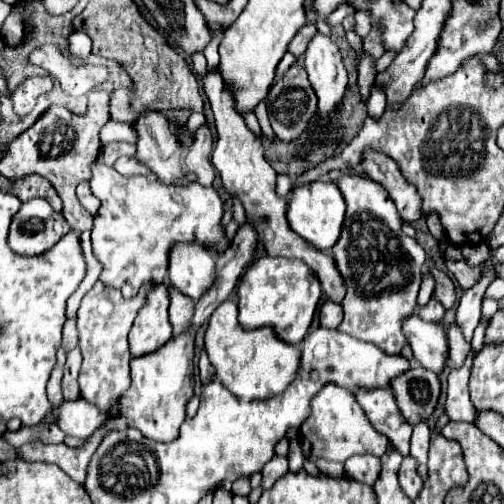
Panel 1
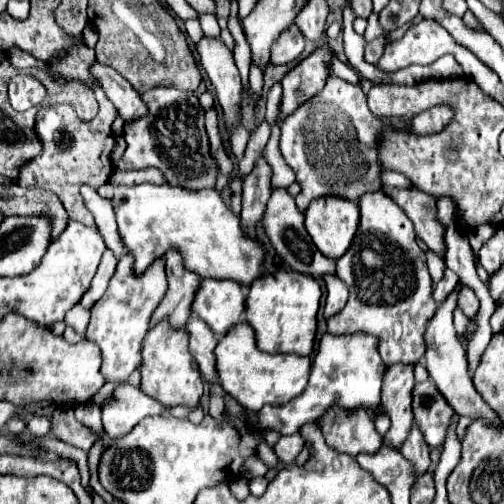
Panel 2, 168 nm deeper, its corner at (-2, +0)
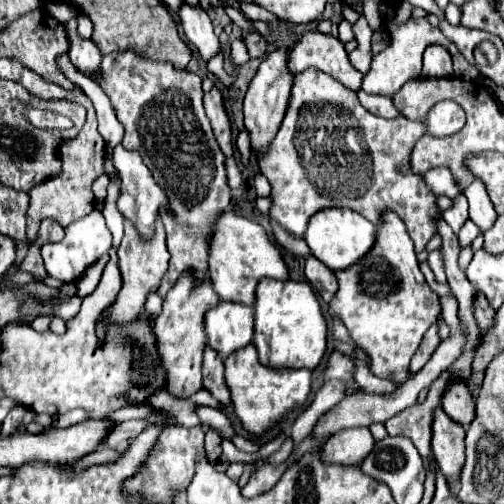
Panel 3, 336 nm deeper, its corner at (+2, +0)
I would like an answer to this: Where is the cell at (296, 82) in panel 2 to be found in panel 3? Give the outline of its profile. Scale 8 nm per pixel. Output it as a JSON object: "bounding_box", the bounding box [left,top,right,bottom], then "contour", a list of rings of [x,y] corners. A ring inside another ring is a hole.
{"bounding_box":[288,32,362,92],"contour":[[[304,32],[288,58],[288,68],[292,74],[300,74],[306,68],[318,68],[326,74],[336,74],[336,78],[358,92],[362,88],[362,72],[358,72],[344,50],[344,44],[332,34]]]}

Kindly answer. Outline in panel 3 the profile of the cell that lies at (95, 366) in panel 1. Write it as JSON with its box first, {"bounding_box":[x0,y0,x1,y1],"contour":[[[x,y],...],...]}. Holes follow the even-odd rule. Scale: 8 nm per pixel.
{"bounding_box":[98,220,170,338],"contour":[[[124,220],[124,238],[118,248],[118,266],[122,272],[124,286],[122,286],[116,302],[110,306],[108,316],[102,318],[98,324],[100,338],[104,338],[104,332],[110,322],[116,322],[116,324],[132,322],[144,310],[146,296],[148,296],[148,292],[158,290],[160,280],[168,268],[168,260],[170,260],[170,254],[166,250],[166,232],[164,232],[164,226],[160,220],[156,220],[156,230],[154,230],[152,238],[140,238],[140,234],[136,234],[136,228],[132,226],[132,222]]]}

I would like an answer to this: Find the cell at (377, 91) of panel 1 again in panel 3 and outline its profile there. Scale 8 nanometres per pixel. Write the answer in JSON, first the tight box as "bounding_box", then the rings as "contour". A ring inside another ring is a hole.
{"bounding_box":[424,46,452,78],"contour":[[[428,46],[424,52],[424,72],[426,78],[446,78],[452,76],[452,58],[444,46]]]}

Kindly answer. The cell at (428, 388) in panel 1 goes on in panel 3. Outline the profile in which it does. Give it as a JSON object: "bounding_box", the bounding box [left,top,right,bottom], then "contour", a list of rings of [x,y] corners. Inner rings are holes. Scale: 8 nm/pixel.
{"bounding_box":[432,408,466,486],"contour":[[[438,408],[432,424],[432,454],[450,486],[460,482],[460,470],[464,468],[464,436],[466,430]]]}

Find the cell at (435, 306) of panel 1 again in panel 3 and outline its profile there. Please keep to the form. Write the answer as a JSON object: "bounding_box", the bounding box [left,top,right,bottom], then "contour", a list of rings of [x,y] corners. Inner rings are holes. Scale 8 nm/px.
{"bounding_box":[428,250,446,284],"contour":[[[440,250],[430,252],[428,262],[430,262],[430,268],[432,268],[432,270],[434,270],[434,274],[436,274],[436,280],[444,284],[444,282],[446,282],[446,274],[444,274],[444,258],[442,258]]]}

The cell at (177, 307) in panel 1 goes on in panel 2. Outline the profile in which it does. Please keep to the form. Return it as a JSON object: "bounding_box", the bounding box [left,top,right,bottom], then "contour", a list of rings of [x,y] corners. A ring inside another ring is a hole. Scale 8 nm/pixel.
{"bounding_box":[184,316,218,384],"contour":[[[190,316],[184,330],[188,330],[188,344],[190,344],[190,354],[196,358],[202,376],[212,384],[216,382],[216,368],[214,368],[214,348],[218,344],[218,334],[212,334],[200,318]]]}

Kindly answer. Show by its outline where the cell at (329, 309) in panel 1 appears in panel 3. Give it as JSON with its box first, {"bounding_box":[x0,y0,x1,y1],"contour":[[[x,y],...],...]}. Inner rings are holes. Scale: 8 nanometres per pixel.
{"bounding_box":[304,256,338,302],"contour":[[[308,256],[304,274],[306,274],[306,280],[310,282],[310,286],[314,288],[314,292],[318,292],[324,302],[330,302],[334,298],[334,294],[338,290],[338,282],[336,282],[334,272],[328,270],[328,266],[320,266],[320,262],[316,262],[316,258]]]}

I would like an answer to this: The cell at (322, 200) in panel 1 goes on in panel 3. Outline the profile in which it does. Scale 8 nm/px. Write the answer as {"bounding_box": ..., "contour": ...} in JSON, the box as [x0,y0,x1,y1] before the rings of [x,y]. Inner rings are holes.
{"bounding_box":[304,208,376,270],"contour":[[[326,208],[316,212],[310,222],[308,222],[308,230],[304,236],[312,256],[316,256],[320,262],[324,262],[330,270],[344,270],[356,262],[360,262],[360,258],[364,258],[364,254],[368,254],[368,250],[372,250],[374,242],[376,242],[376,226],[372,222],[368,222],[362,214],[356,214],[354,210],[348,208]]]}

